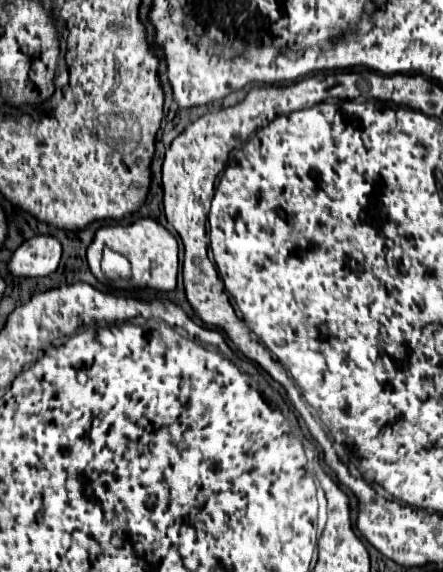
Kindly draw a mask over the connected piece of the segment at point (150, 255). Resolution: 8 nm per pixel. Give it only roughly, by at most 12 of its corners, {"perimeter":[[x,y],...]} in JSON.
{"perimeter":[[156,220],[100,228],[88,266],[104,246],[132,264],[130,288],[172,292],[178,242]]}

